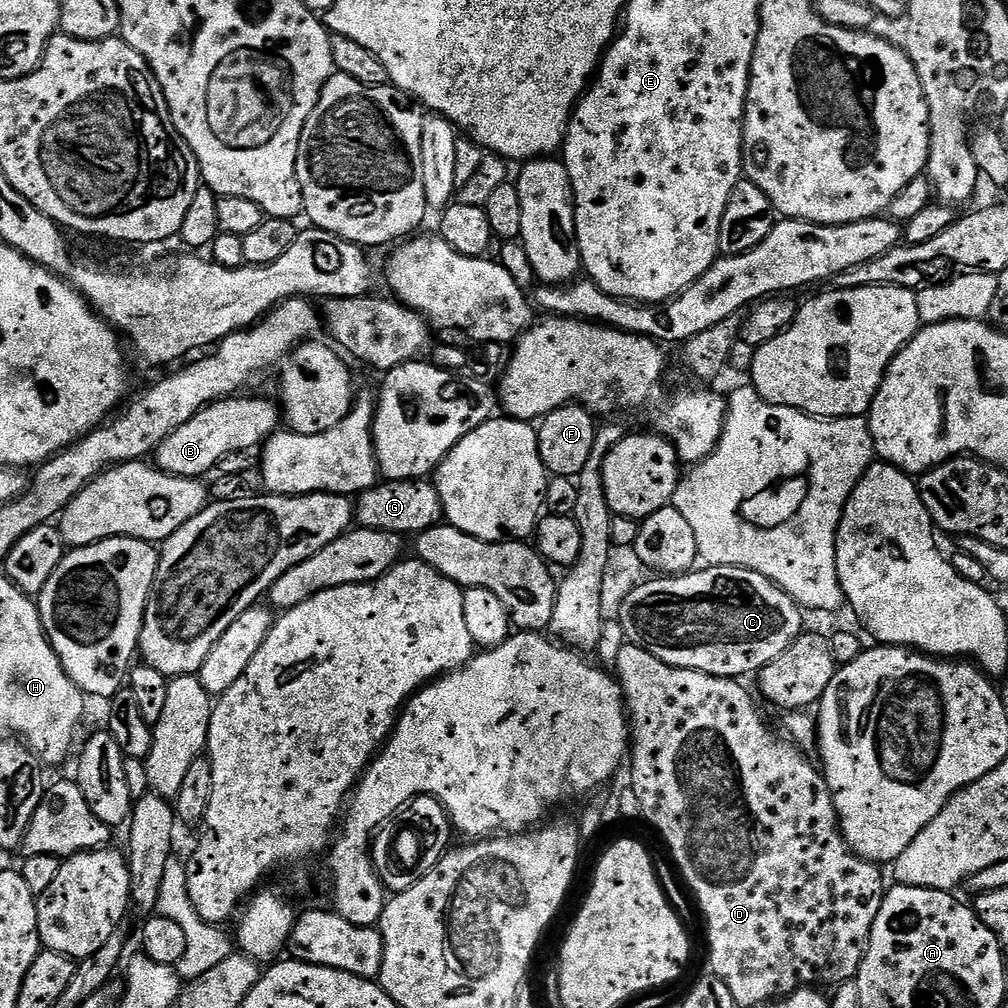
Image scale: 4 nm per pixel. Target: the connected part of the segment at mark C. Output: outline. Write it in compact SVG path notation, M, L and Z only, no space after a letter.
M704 566L701 569L701 572L689 570L663 578L648 578L631 590L621 604L618 619L618 627L624 631L623 639L629 644L642 646L642 650L654 654L654 658L662 658L662 662L671 668L698 670L711 676L745 678L774 662L774 658L778 658L778 654L786 651L805 631L805 613L800 605L770 578L734 566Z

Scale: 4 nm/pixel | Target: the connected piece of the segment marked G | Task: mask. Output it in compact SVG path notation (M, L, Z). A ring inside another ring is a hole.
M381 479L373 488L367 488L359 493L354 500L354 520L357 525L366 530L382 530L393 532L402 538L414 538L420 532L425 532L441 523L444 511L442 498L438 498L438 490L431 479L422 480L385 480Z

